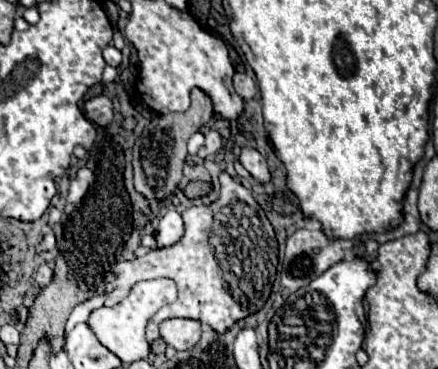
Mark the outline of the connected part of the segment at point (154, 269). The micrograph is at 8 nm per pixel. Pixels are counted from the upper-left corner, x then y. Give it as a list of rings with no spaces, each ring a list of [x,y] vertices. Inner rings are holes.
[[[227,172],[219,174],[219,182],[221,182],[221,196],[213,204],[193,206],[183,212],[185,234],[179,242],[175,242],[173,246],[167,246],[167,248],[151,250],[141,258],[117,262],[109,270],[113,280],[105,282],[105,288],[103,288],[103,294],[107,296],[105,298],[107,306],[115,304],[117,298],[123,298],[125,290],[129,290],[131,284],[135,284],[139,280],[167,276],[177,282],[179,298],[173,304],[169,304],[167,308],[161,308],[147,324],[149,342],[159,338],[159,324],[167,318],[193,318],[203,324],[209,324],[215,332],[225,332],[239,318],[245,318],[255,310],[261,310],[265,300],[271,294],[271,286],[275,280],[275,268],[277,268],[277,240],[275,240],[273,226],[269,224],[263,208],[255,202],[251,192],[241,182],[235,182]]]

